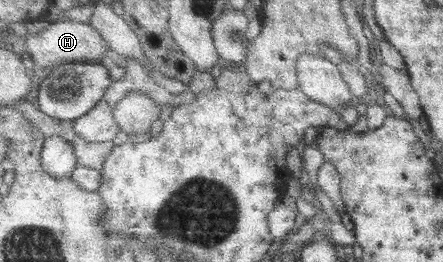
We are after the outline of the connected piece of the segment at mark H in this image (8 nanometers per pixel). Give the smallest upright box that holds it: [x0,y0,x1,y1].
[28,22,111,66]

